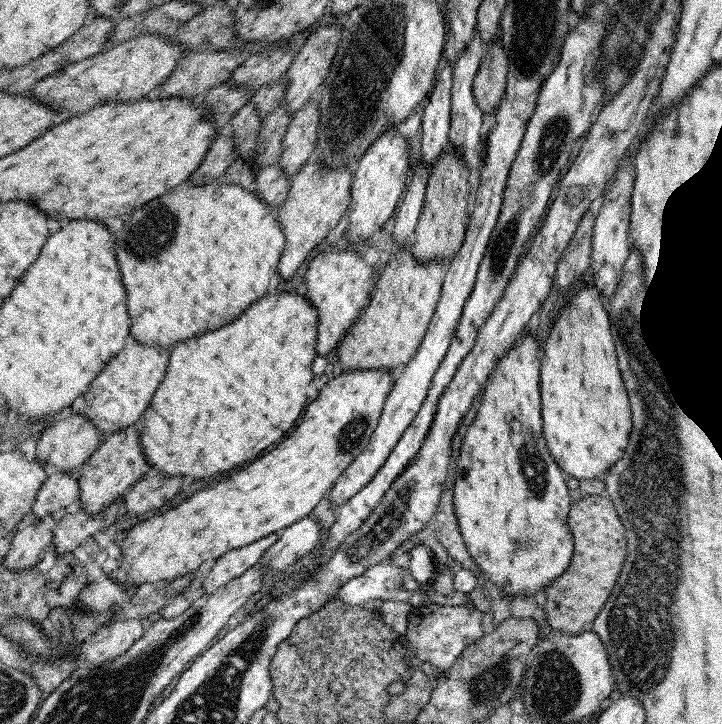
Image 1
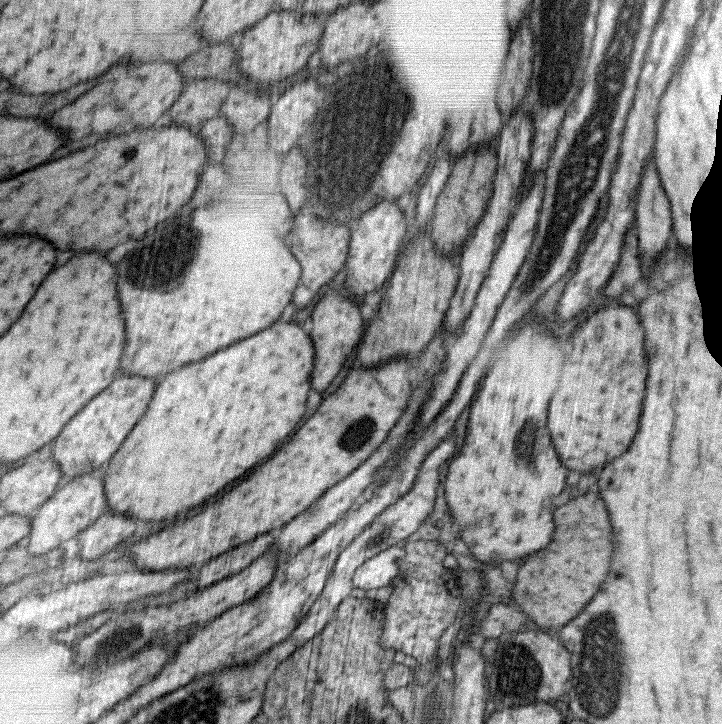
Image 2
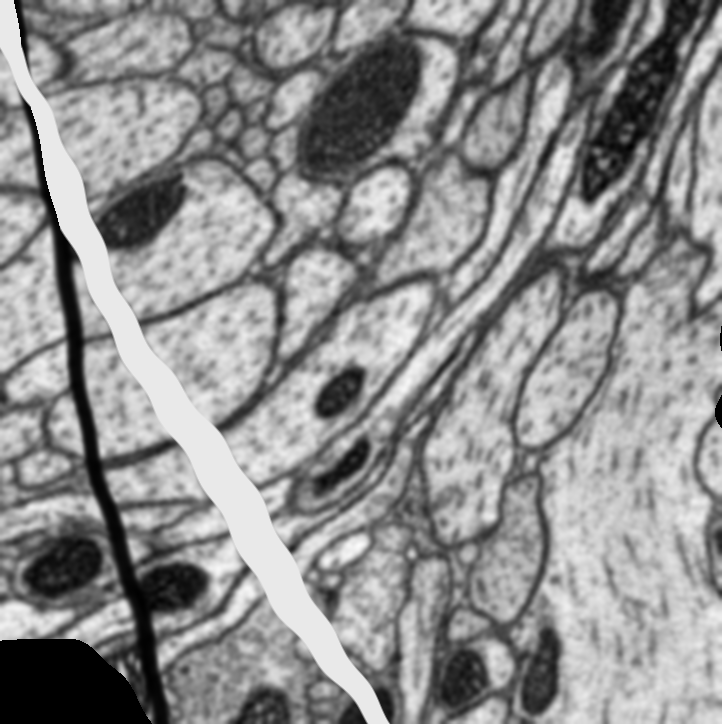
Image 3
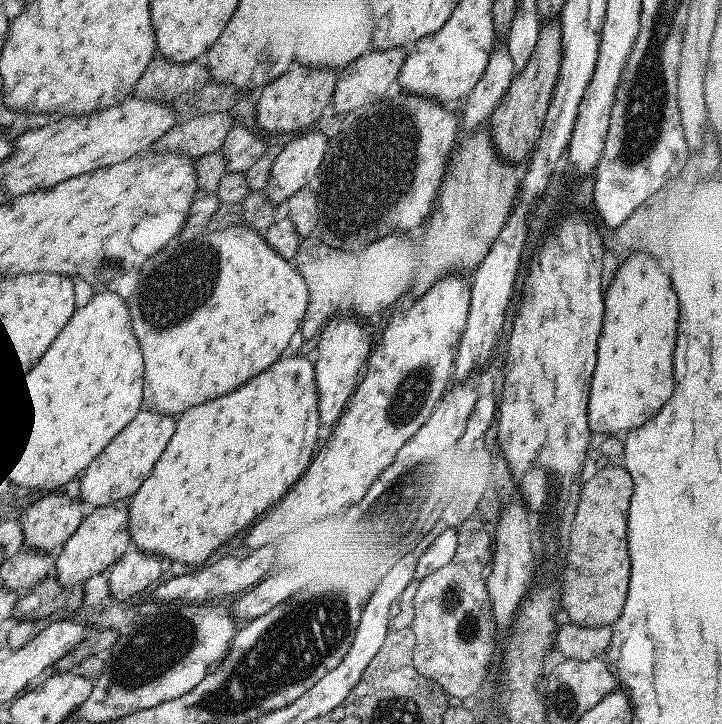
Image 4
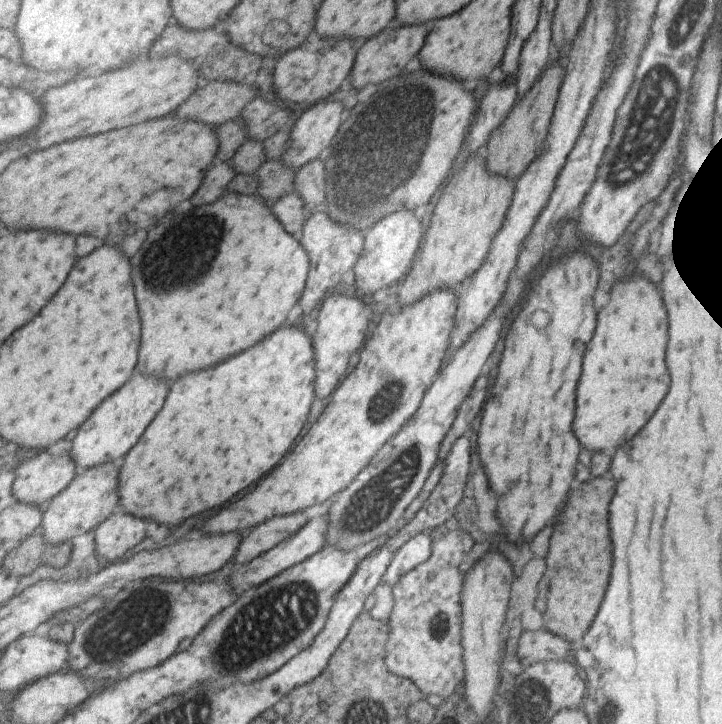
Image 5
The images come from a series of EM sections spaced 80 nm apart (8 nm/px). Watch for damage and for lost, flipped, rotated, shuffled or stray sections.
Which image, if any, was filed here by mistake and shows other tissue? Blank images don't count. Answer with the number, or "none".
none

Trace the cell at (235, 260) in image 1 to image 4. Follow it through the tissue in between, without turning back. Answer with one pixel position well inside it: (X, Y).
(212, 313)

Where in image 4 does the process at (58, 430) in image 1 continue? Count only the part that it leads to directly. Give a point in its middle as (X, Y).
(49, 525)

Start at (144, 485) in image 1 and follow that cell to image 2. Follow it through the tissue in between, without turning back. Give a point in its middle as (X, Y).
(112, 531)

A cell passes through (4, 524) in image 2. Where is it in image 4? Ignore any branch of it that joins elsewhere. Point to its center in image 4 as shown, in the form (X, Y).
(23, 574)

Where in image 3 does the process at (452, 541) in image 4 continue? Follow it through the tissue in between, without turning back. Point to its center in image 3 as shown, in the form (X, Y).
(352, 546)

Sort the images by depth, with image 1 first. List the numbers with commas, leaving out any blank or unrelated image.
1, 2, 3, 5, 4

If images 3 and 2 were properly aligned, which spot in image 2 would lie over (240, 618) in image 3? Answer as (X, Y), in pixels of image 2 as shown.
(324, 627)

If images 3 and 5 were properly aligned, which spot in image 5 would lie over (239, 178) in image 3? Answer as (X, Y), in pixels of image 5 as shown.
(279, 206)

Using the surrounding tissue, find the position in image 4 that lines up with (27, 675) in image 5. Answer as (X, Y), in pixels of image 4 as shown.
(60, 707)

